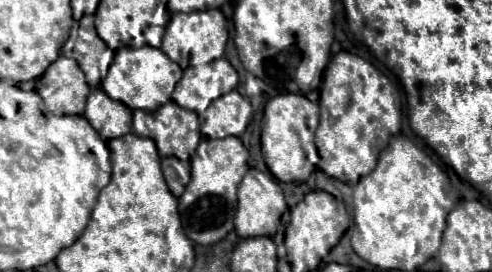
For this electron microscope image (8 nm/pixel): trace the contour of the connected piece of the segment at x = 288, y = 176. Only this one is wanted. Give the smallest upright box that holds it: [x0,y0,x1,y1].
[261,92,320,183]

